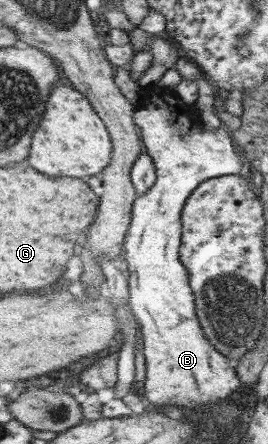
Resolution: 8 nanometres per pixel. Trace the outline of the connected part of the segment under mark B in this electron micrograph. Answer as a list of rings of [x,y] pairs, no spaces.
[[[173,68],[165,72],[165,75],[161,77],[159,83],[155,83],[155,85],[143,87],[140,89],[143,101],[141,102],[141,105],[136,108],[136,111],[134,112],[134,119],[140,127],[140,132],[144,146],[146,147],[146,152],[149,153],[149,156],[152,156],[153,162],[156,164],[158,180],[157,183],[155,183],[155,185],[153,185],[153,187],[151,187],[147,193],[145,193],[145,195],[138,196],[134,204],[132,226],[129,227],[128,238],[125,239],[124,246],[124,257],[126,259],[128,268],[128,271],[126,272],[127,276],[125,277],[127,278],[129,286],[129,306],[131,307],[131,310],[133,310],[134,318],[137,318],[140,324],[140,347],[143,350],[146,365],[146,380],[142,384],[142,389],[145,393],[145,397],[152,404],[157,404],[159,410],[161,410],[160,407],[162,406],[173,406],[187,408],[187,410],[199,410],[199,412],[207,410],[207,412],[209,412],[209,406],[211,406],[211,404],[217,404],[219,400],[223,400],[223,398],[231,396],[231,394],[233,394],[233,392],[235,392],[239,386],[243,386],[243,384],[241,384],[241,380],[239,380],[239,376],[237,376],[237,372],[235,372],[235,366],[231,364],[229,356],[221,354],[221,352],[219,352],[219,350],[217,350],[217,348],[215,348],[215,346],[209,342],[209,337],[205,335],[204,325],[199,322],[196,293],[194,293],[192,289],[192,279],[188,268],[184,265],[184,261],[181,260],[181,244],[184,243],[182,240],[182,215],[184,214],[184,206],[185,203],[188,202],[189,196],[193,194],[193,191],[196,191],[197,188],[200,187],[200,184],[220,176],[237,175],[238,172],[241,172],[241,168],[243,168],[243,158],[241,158],[242,154],[237,152],[237,148],[235,148],[235,142],[233,142],[235,137],[231,136],[229,130],[227,131],[227,129],[224,130],[223,128],[218,127],[205,128],[205,126],[203,126],[203,121],[199,119],[198,103],[187,103],[184,97],[182,97],[180,93],[177,92],[177,86],[179,86],[179,84],[181,84],[183,81],[183,75],[181,75],[177,69]]]

